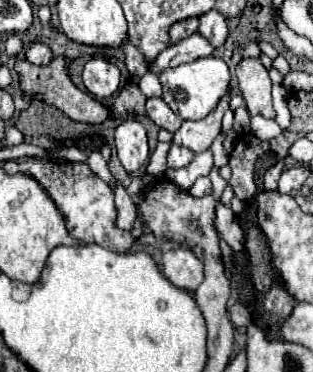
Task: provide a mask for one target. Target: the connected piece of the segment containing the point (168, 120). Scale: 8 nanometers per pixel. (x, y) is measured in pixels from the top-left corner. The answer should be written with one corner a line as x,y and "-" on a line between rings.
149,98
147,100
147,116
159,126
165,128
169,132
179,130
179,126
183,124
183,120
161,100
161,98

